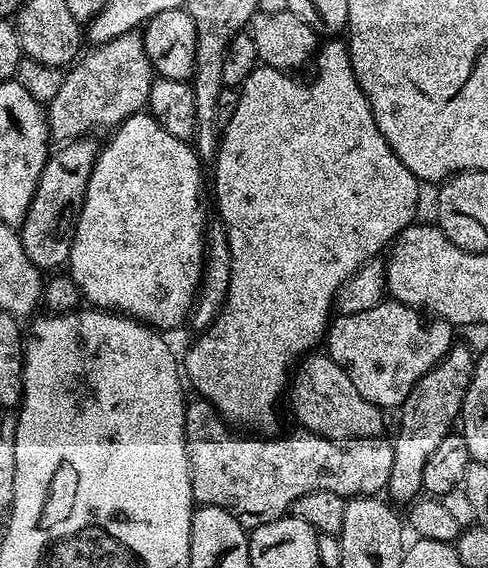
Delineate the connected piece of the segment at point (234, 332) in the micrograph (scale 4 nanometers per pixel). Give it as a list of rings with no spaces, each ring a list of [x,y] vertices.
[[[328,40],[319,47],[314,55],[316,71],[312,74],[309,82],[303,82],[300,78],[294,78],[291,73],[283,70],[275,70],[263,64],[257,65],[256,69],[246,76],[238,89],[238,108],[234,108],[234,116],[222,128],[222,137],[218,142],[218,149],[214,159],[216,165],[216,206],[220,209],[219,221],[224,227],[228,237],[230,248],[230,260],[232,271],[228,277],[228,288],[222,299],[222,305],[216,311],[206,329],[196,338],[196,343],[182,354],[182,370],[192,381],[192,386],[197,390],[199,397],[209,402],[220,413],[221,418],[229,423],[245,422],[248,426],[268,426],[276,418],[276,401],[280,393],[285,393],[290,382],[290,367],[293,365],[292,358],[300,360],[309,352],[315,351],[316,346],[321,345],[326,331],[330,325],[330,319],[334,314],[334,303],[344,287],[344,282],[358,272],[363,262],[377,257],[380,249],[387,247],[410,225],[413,225],[416,214],[416,205],[420,202],[421,183],[398,160],[398,156],[390,148],[390,144],[378,132],[378,124],[374,120],[374,112],[368,103],[368,97],[362,92],[358,80],[354,76],[352,61],[348,55],[347,45],[340,40]]]

